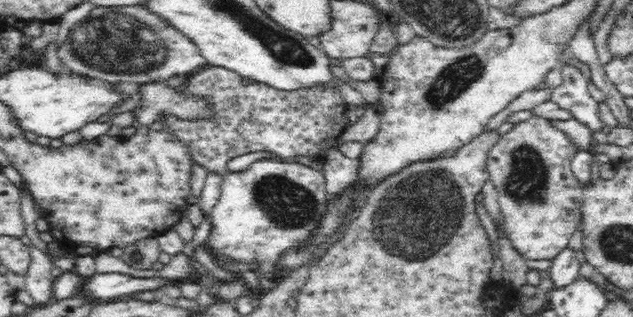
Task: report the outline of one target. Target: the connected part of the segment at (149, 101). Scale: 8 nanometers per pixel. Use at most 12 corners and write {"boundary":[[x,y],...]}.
{"boundary":[[164,82],[141,85],[142,126],[164,114],[209,118],[210,105]]}

